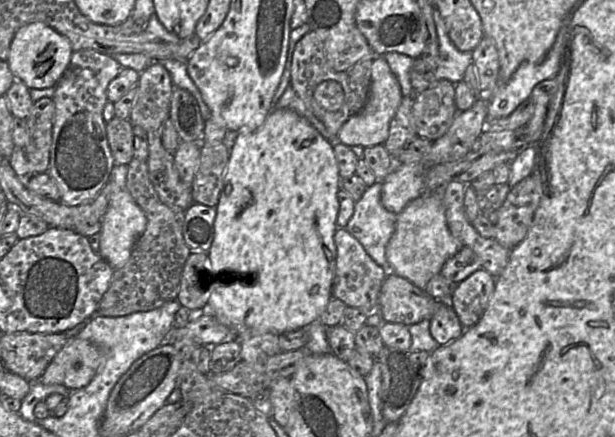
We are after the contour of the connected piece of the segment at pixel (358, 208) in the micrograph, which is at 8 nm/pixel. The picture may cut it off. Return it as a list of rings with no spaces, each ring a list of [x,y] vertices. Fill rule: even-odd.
[[[381,183],[367,187],[363,196],[355,203],[354,212],[348,221],[345,230],[356,239],[363,247],[367,255],[386,273],[390,272],[390,266],[386,258],[386,247],[391,239],[396,226],[397,215],[389,212],[381,203]]]

